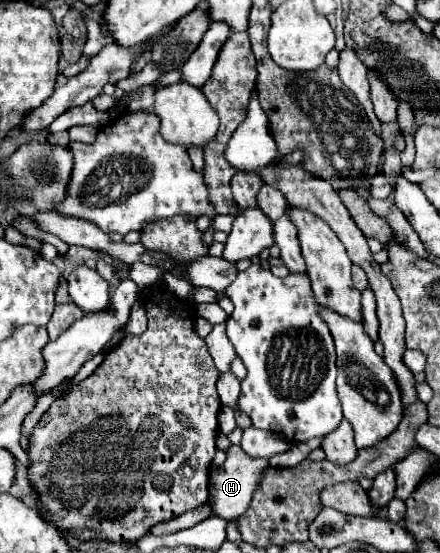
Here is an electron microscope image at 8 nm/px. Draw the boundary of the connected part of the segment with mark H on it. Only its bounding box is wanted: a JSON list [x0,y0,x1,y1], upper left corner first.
[208,446,268,520]

